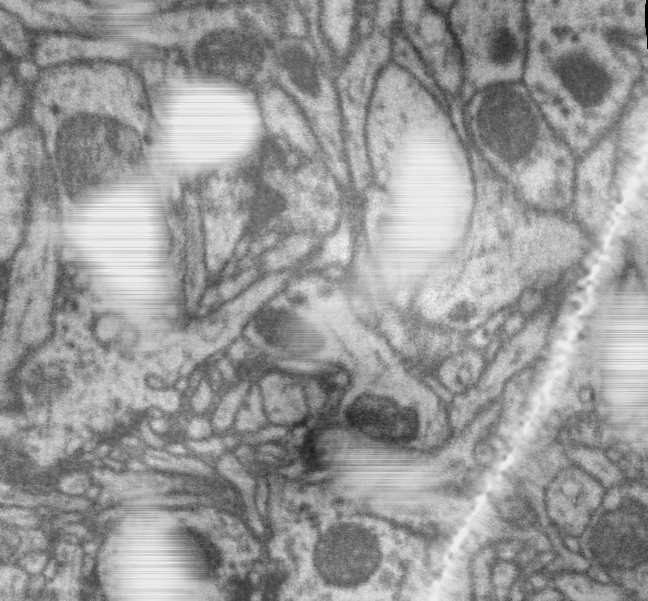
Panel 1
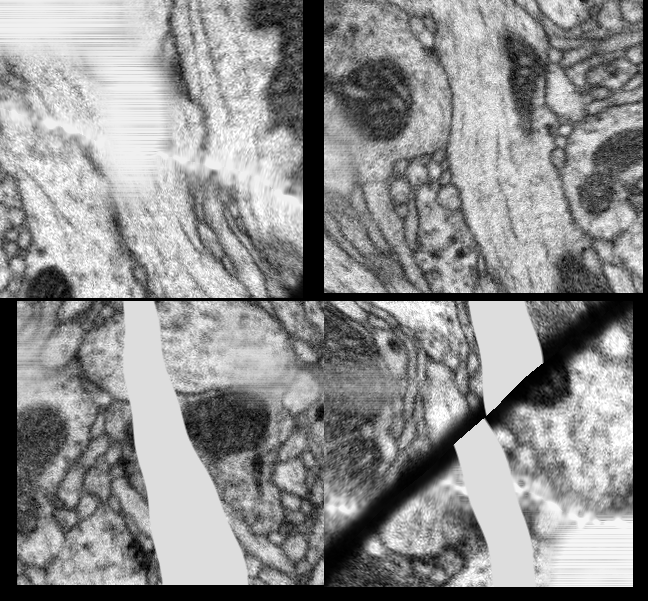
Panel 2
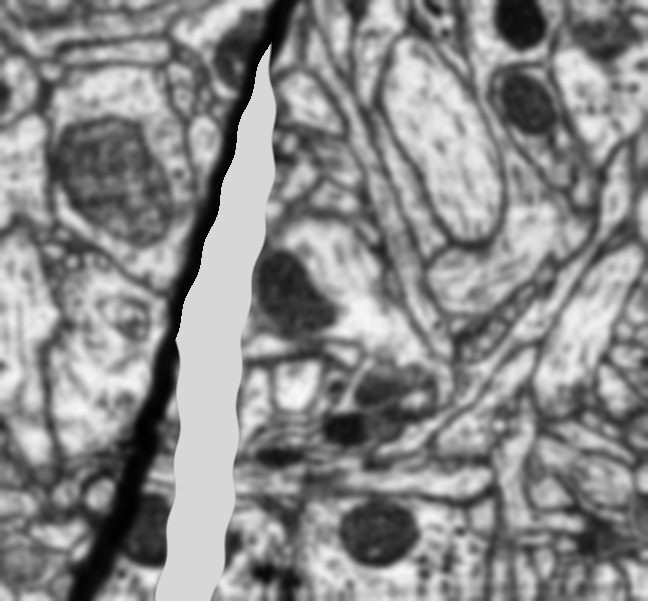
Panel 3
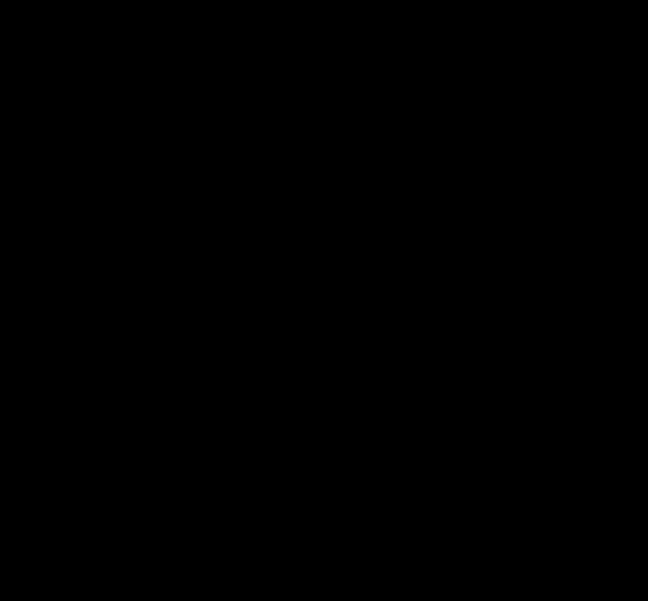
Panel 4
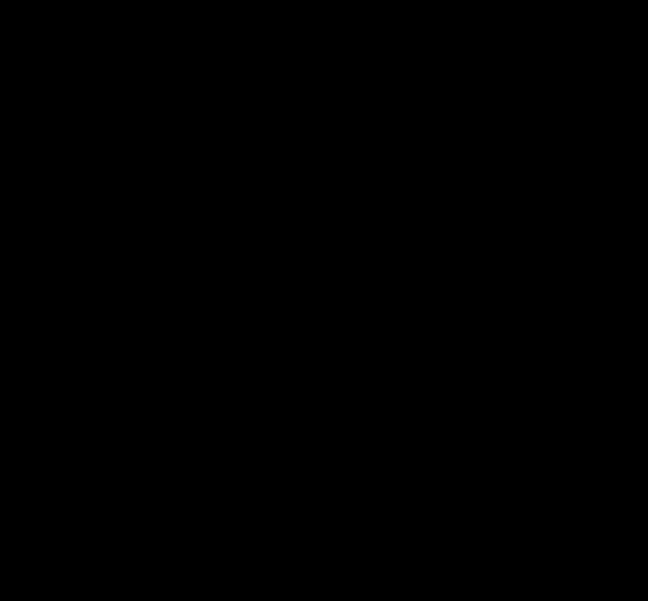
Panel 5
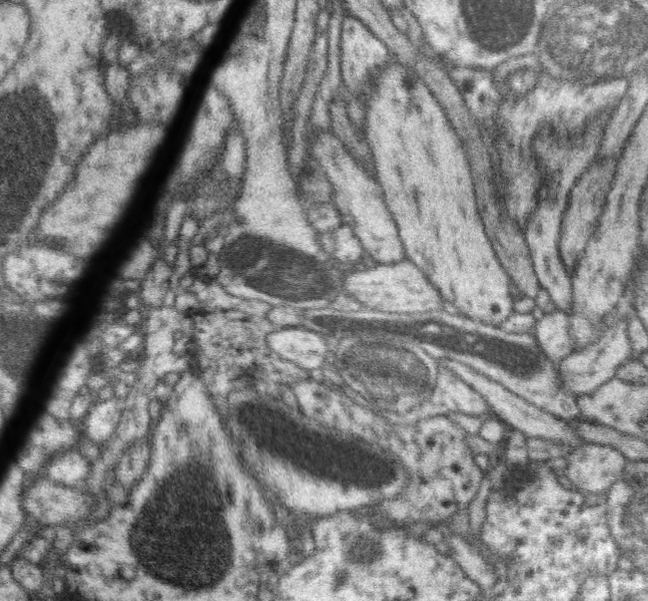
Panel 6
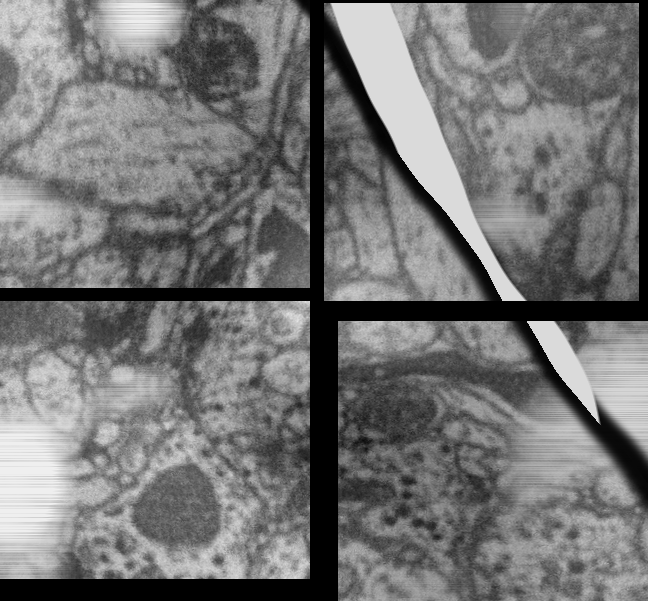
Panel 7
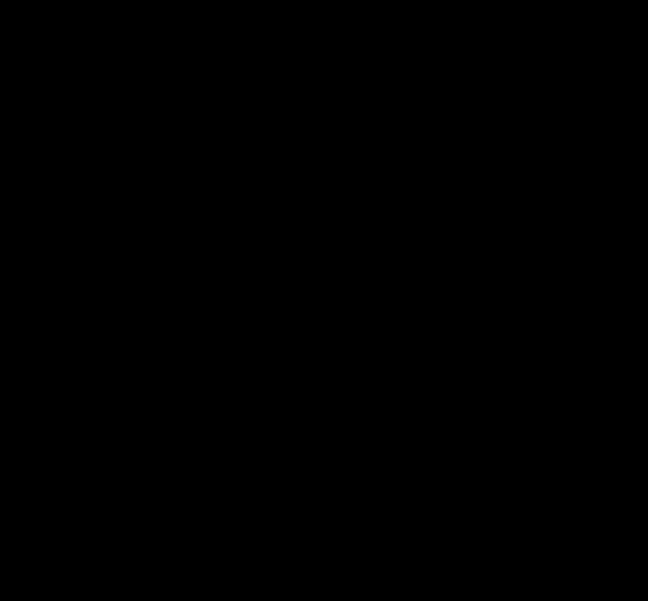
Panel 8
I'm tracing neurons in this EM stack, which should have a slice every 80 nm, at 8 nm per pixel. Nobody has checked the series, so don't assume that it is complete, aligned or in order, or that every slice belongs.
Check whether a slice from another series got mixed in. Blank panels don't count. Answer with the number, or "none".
2

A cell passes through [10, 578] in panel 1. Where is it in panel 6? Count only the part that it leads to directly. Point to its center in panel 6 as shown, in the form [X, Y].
[3, 600]

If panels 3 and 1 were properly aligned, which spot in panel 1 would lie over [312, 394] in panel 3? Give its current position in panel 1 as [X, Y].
[304, 411]

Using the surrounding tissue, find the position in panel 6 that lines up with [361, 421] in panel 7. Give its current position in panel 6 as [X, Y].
[350, 371]

